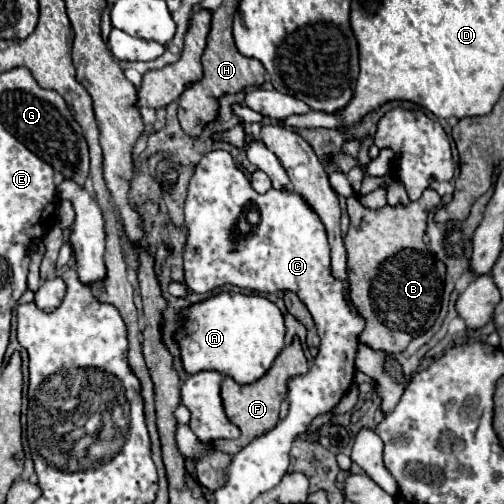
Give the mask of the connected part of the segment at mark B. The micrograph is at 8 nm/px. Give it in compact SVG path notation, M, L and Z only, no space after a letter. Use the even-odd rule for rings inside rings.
M430 188L416 202L380 210L362 206L356 196L348 198L350 230L344 246L348 252L350 300L366 320L360 342L372 350L388 354L406 350L408 342L430 330L438 312L448 306L454 282L446 282L444 264L424 244L428 212L438 204L440 196Z

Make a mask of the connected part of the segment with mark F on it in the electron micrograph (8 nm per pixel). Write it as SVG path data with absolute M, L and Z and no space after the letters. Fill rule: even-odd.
M294 338L290 346L284 346L284 350L278 354L278 358L274 360L272 368L256 382L252 384L236 384L230 376L224 378L222 382L222 402L226 408L226 416L230 418L232 424L236 424L240 428L240 438L234 440L236 446L228 446L226 440L216 444L216 450L228 452L228 454L236 454L240 448L248 446L254 438L262 436L264 432L272 430L278 424L278 410L280 410L280 402L286 398L286 382L288 378L296 376L296 374L306 374L308 372L308 362L304 356L304 350L300 346L300 340Z

